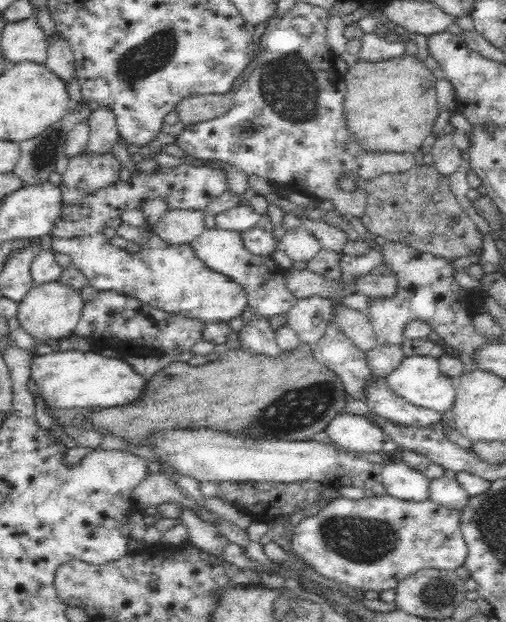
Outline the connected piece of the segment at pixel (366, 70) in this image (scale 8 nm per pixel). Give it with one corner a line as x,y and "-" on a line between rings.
404,53
385,61
358,60
348,67
342,79
347,89
342,104
344,127
364,151
414,152
422,146
424,139
432,134
432,126
439,115
435,90
437,79
424,62
416,59
416,56
408,56

